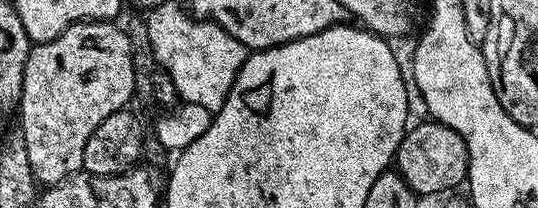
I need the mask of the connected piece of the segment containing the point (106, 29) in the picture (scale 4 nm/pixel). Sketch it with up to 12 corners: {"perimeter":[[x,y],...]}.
{"perimeter":[[109,19],[36,42],[19,132],[34,178],[82,172],[130,104],[131,43]]}

